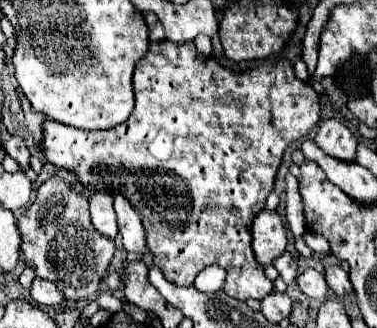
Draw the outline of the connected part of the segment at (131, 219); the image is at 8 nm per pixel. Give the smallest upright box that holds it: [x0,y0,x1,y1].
[113,192,153,264]

